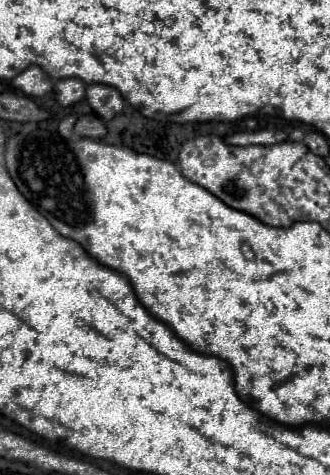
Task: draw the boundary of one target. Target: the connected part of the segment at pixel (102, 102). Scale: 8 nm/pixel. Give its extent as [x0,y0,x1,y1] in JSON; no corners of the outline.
[87,85,123,121]

